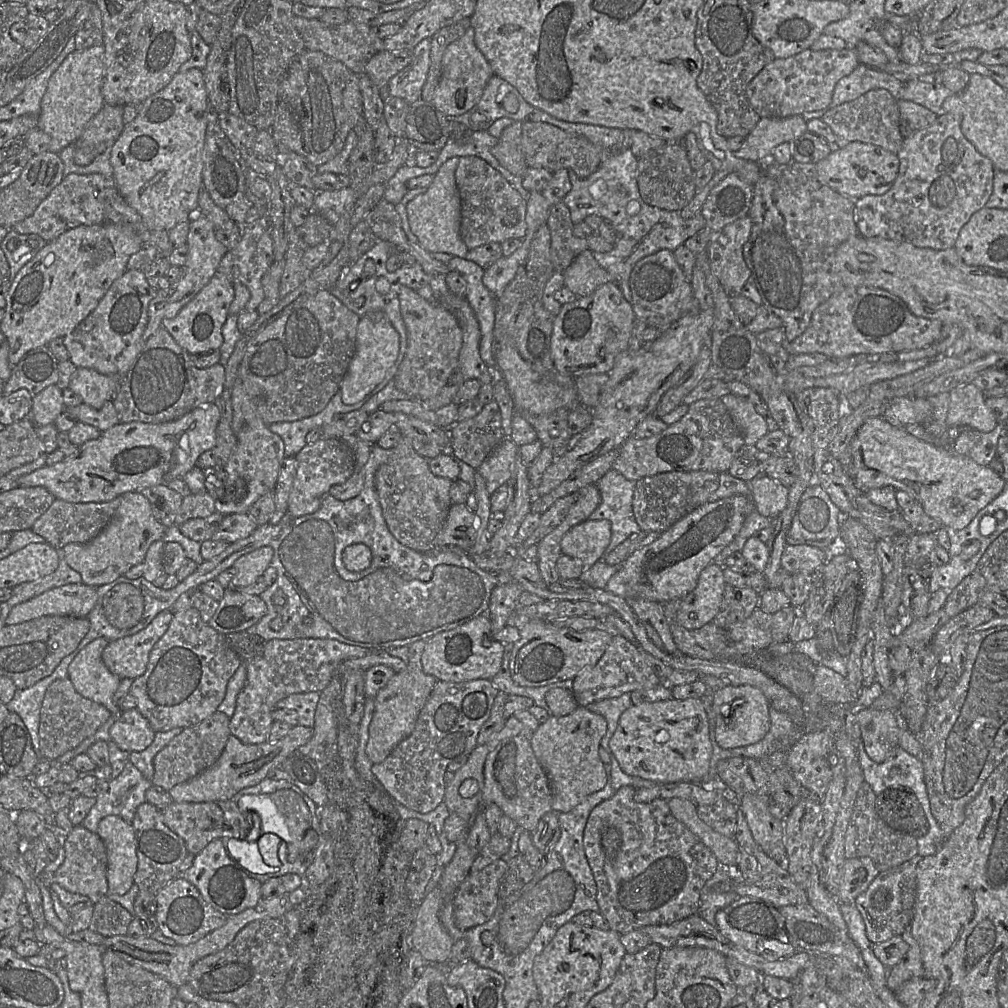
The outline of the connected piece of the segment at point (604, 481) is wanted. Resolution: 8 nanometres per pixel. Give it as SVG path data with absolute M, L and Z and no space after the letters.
M610 469L595 483L601 494L601 502L588 519L606 519L611 523L611 540L605 554L614 550L630 535L642 532L632 508L635 482Z

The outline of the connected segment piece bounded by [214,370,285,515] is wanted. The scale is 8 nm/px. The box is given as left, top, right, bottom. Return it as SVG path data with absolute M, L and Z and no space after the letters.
M238 370L238 376L237 376L235 383L233 385L233 388L232 388L232 391L233 390L234 390L234 407L232 407L232 411L233 411L232 430L236 436L236 447L224 467L224 471L226 472L226 475L227 475L227 480L225 481L225 485L224 485L224 495L223 495L223 497L218 498L218 500L214 500L215 512L218 512L222 515L229 515L229 514L236 514L236 513L248 513L249 508L257 499L259 499L261 496L263 496L264 494L266 494L270 491L274 491L274 489L276 487L278 475L279 475L279 469L280 469L280 466L281 466L283 459L285 458L283 440L281 439L281 437L279 435L273 433L269 429L268 425L263 422L263 420L259 416L259 414L256 413L256 411L252 408L250 399L245 391L245 388L243 386L241 379L239 378L239 370Z

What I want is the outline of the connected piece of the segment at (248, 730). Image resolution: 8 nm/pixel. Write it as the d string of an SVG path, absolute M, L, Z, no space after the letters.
M331 639L267 641L261 655L244 662L247 671L246 683L237 696L235 712L230 718L231 735L247 745L267 742L274 723L272 713L279 701L293 694L320 693L337 675L337 670L342 663L388 650L370 650Z

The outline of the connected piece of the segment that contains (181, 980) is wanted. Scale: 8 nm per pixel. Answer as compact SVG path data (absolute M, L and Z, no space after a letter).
M297 893L274 898L262 897L254 907L245 909L238 914L229 915L223 926L189 945L166 945L152 937L133 938L126 934L105 938L103 946L115 951L126 962L163 977L174 987L180 987L187 983L190 970L198 960L227 947L247 924L261 919L278 918L295 906L298 906Z

